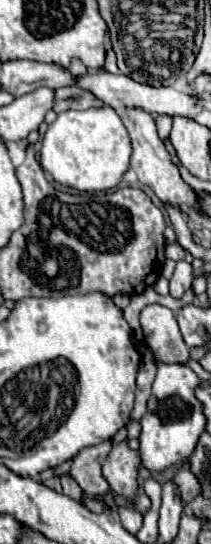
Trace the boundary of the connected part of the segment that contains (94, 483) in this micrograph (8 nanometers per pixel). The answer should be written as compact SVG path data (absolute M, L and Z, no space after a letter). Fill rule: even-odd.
M110 440L108 442L102 442L98 446L90 446L90 448L82 448L74 460L72 460L72 466L70 466L70 476L80 484L80 488L84 492L90 492L90 494L100 494L104 498L106 504L112 504L112 498L110 498L110 486L106 484L106 480L102 478L102 462L104 458L108 456L108 452L112 450L112 444Z

